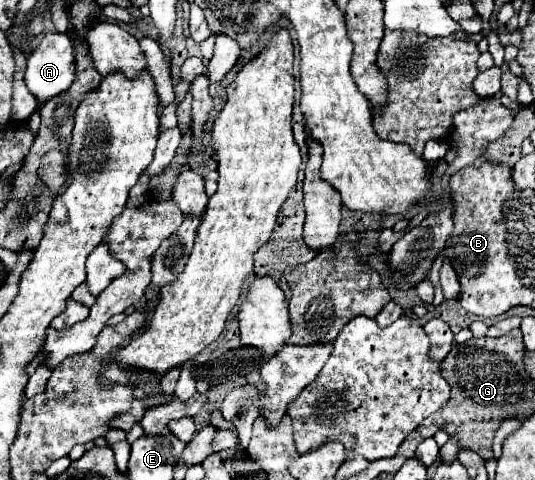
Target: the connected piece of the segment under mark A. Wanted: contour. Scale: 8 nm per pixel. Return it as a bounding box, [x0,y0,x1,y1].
[25,32,75,102]

